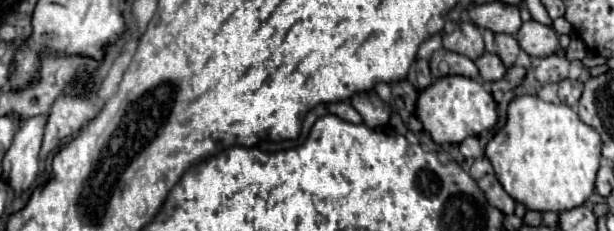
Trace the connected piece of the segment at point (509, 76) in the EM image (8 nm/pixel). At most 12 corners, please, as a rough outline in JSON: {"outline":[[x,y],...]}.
{"outline":[[510,67],[502,81],[490,89],[510,91],[522,81],[526,69]]}

